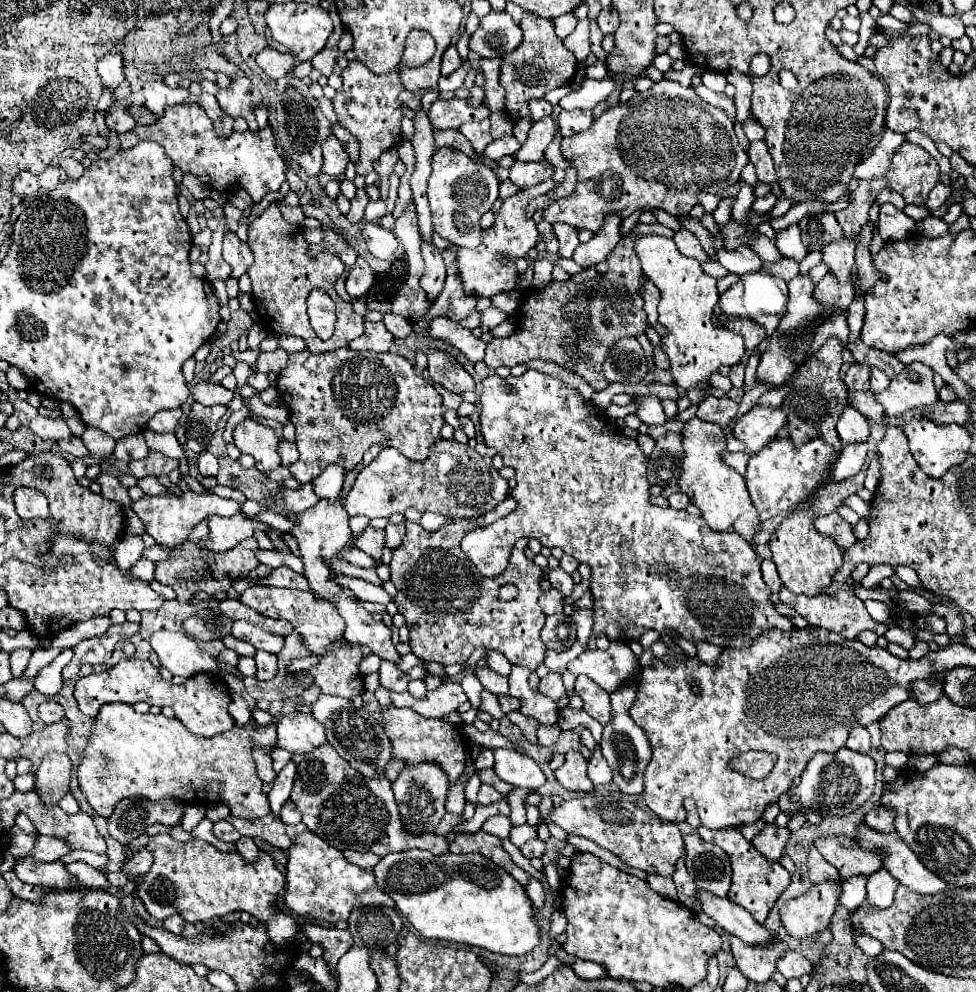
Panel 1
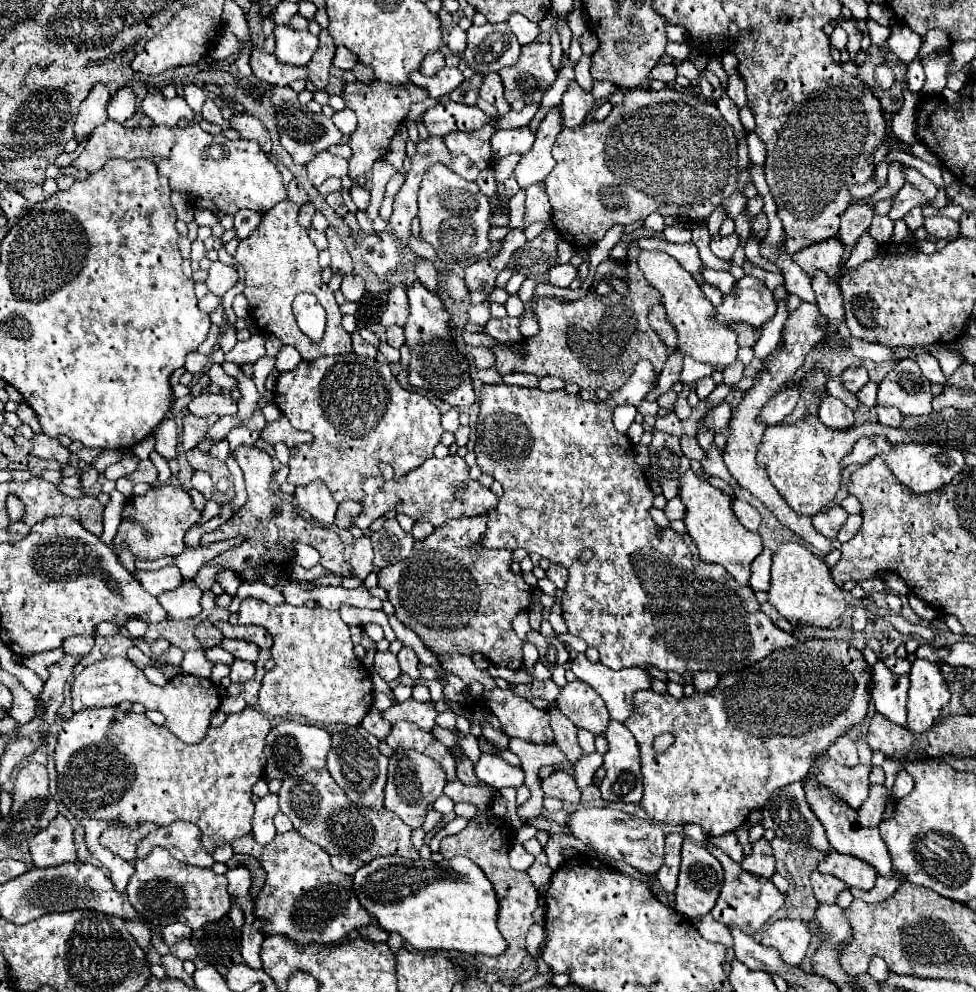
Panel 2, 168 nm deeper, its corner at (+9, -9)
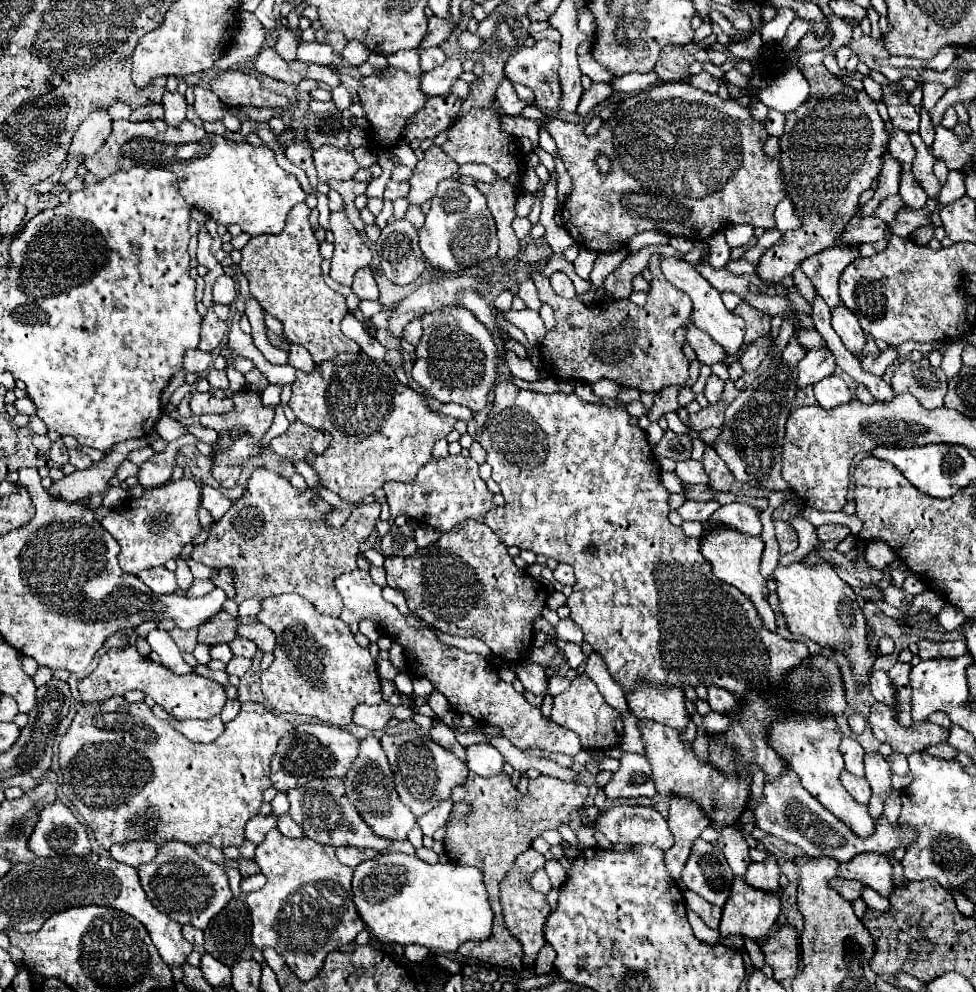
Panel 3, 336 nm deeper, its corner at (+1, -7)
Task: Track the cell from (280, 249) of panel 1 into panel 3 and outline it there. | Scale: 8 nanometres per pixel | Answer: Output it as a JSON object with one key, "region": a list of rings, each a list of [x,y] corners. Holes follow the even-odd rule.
{"region":[[[304,202],[296,204],[288,212],[286,228],[284,228],[282,234],[278,234],[278,236],[262,234],[262,236],[250,238],[250,242],[242,248],[240,268],[242,268],[244,276],[248,278],[250,292],[260,302],[260,306],[266,312],[270,312],[276,320],[282,322],[282,332],[284,332],[286,340],[290,344],[304,346],[312,354],[314,362],[320,364],[320,362],[326,362],[326,360],[334,360],[342,352],[358,352],[360,346],[340,332],[340,320],[348,312],[346,300],[344,300],[342,294],[336,294],[334,290],[330,290],[326,286],[324,278],[322,278],[322,270],[320,270],[322,256],[318,252],[318,240],[314,238],[314,232],[312,232],[312,226],[308,222],[308,216],[310,216],[310,208]]]}

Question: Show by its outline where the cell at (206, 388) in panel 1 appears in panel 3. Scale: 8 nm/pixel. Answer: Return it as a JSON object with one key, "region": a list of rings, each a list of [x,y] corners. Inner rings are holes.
{"region":[[[194,392],[192,394],[192,400],[190,400],[190,408],[194,414],[202,416],[202,414],[224,414],[224,412],[230,412],[232,410],[232,398],[220,398],[220,396],[214,396],[214,394],[200,394],[200,392]]]}

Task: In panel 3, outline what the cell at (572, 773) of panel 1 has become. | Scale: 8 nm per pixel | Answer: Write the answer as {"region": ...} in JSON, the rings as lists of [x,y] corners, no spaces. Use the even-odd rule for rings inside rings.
{"region":[[[470,772],[466,784],[454,788],[452,800],[454,802],[466,802],[472,806],[470,814],[464,820],[450,820],[444,836],[444,848],[446,856],[454,864],[466,864],[466,866],[478,866],[482,868],[482,876],[488,888],[488,900],[492,904],[492,912],[496,914],[490,944],[492,948],[474,948],[474,958],[498,966],[498,968],[510,968],[520,972],[522,970],[522,950],[516,940],[512,940],[510,932],[506,930],[504,918],[502,918],[502,906],[500,906],[500,882],[506,876],[506,872],[512,868],[518,854],[528,850],[544,830],[558,828],[560,824],[568,824],[568,816],[574,810],[580,810],[584,806],[584,800],[588,796],[588,788],[578,782],[564,782],[554,776],[538,776],[536,780],[530,780],[528,792],[520,792],[510,782],[510,776],[496,774],[488,778],[480,778]]]}

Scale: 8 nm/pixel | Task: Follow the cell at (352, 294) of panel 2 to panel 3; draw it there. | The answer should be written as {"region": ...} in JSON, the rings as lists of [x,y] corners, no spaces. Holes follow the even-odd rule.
{"region":[[[364,266],[356,272],[354,282],[352,282],[352,292],[360,300],[378,300],[378,286],[376,286],[376,280],[374,280],[370,266]]]}

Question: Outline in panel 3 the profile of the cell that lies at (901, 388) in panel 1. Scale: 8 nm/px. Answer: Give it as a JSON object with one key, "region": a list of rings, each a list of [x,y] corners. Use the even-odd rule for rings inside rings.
{"region":[[[922,358],[918,362],[904,360],[896,368],[892,378],[892,390],[896,394],[910,392],[928,410],[942,406],[946,396],[946,386],[948,386],[948,380],[944,370],[930,366],[928,358]]]}

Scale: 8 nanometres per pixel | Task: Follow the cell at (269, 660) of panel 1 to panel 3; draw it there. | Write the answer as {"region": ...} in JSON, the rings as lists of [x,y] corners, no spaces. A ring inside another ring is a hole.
{"region":[[[232,658],[228,664],[226,664],[226,674],[234,674],[238,678],[242,678],[246,674],[246,670],[250,668],[252,660],[248,658]]]}

